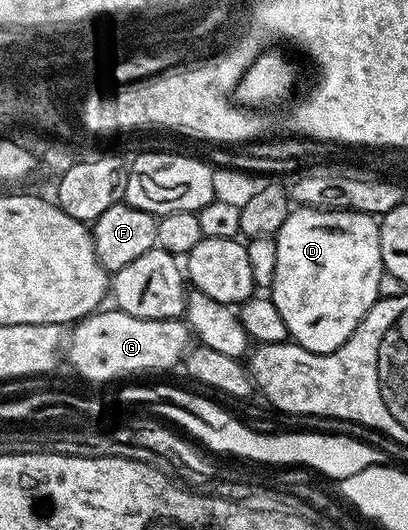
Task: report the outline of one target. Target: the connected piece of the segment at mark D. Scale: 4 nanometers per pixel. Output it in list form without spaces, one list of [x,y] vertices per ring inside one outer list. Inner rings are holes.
[[[293,207],[286,222],[275,234],[278,262],[270,295],[282,322],[286,322],[288,335],[306,350],[326,354],[338,350],[360,325],[360,320],[378,299],[378,286],[385,275],[380,249],[380,221],[369,212],[346,212],[343,208]]]

